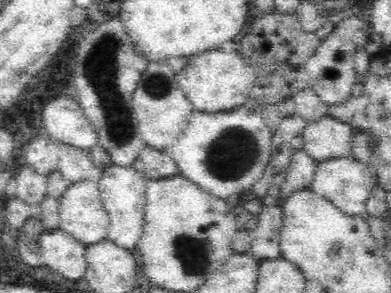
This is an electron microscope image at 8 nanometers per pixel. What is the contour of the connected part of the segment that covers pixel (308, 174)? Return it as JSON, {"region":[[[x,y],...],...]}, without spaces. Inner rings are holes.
{"region":[[[302,150],[292,153],[285,166],[286,181],[280,188],[282,195],[288,197],[292,192],[311,188],[315,167],[315,163],[311,163],[311,159]]]}

